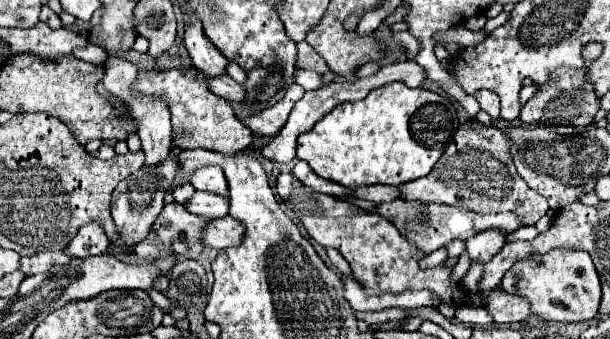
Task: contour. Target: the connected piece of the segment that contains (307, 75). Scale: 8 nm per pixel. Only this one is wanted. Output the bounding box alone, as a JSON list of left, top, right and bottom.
[294,71,326,91]

